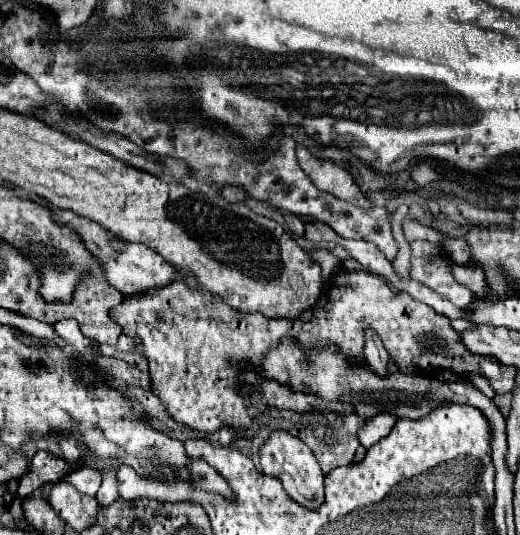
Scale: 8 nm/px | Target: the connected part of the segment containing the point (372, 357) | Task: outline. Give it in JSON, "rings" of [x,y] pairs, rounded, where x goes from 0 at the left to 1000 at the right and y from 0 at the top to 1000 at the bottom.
{"rings":[[[717,615],[702,619],[702,652],[698,652],[698,664],[702,664],[706,679],[713,682],[713,690],[721,690],[721,697],[729,697],[729,701],[744,697],[748,660],[737,649],[733,630]]]}

